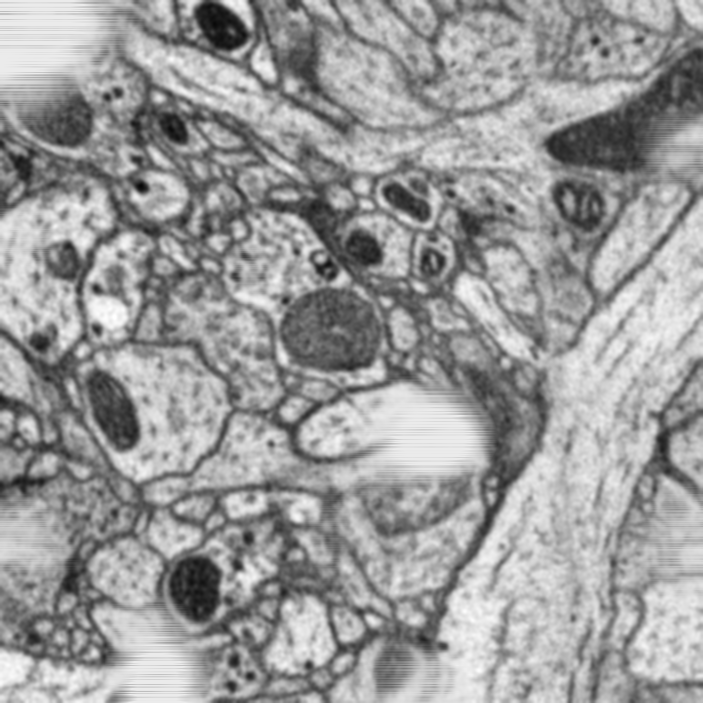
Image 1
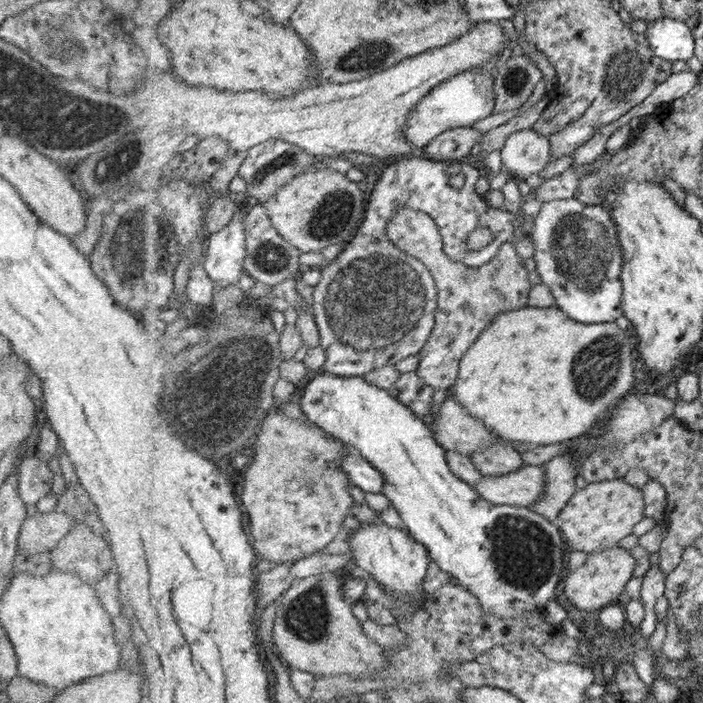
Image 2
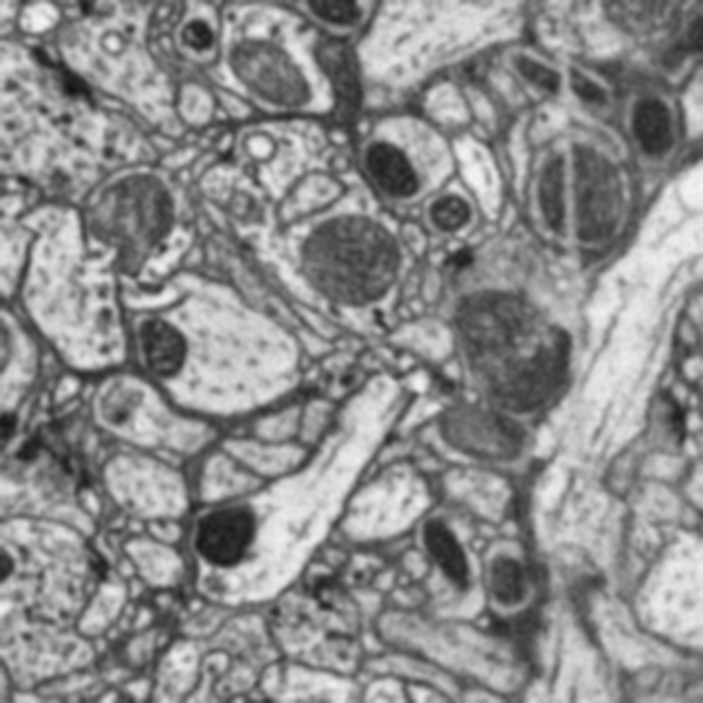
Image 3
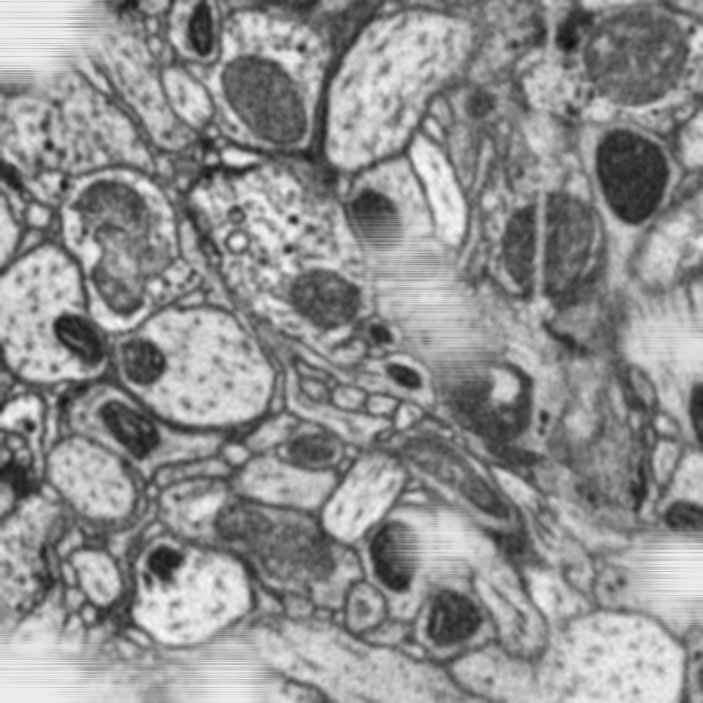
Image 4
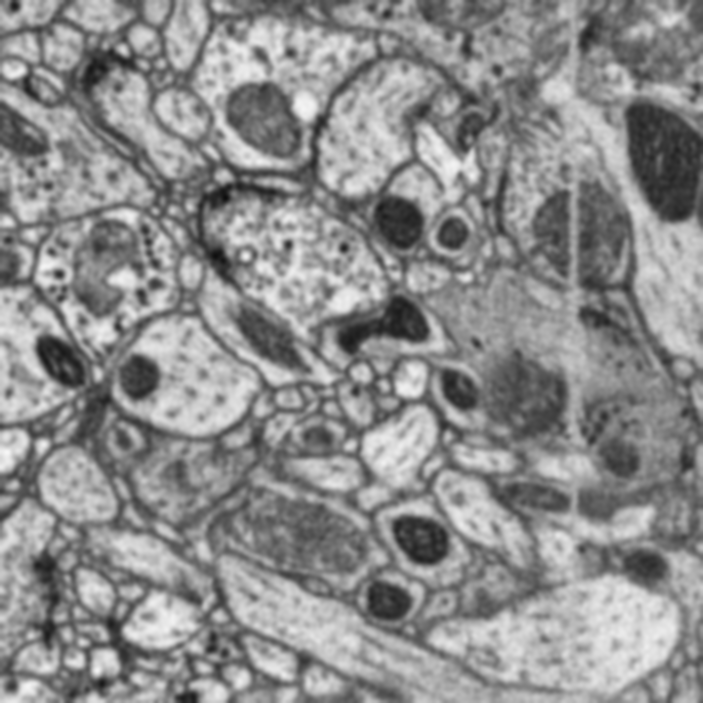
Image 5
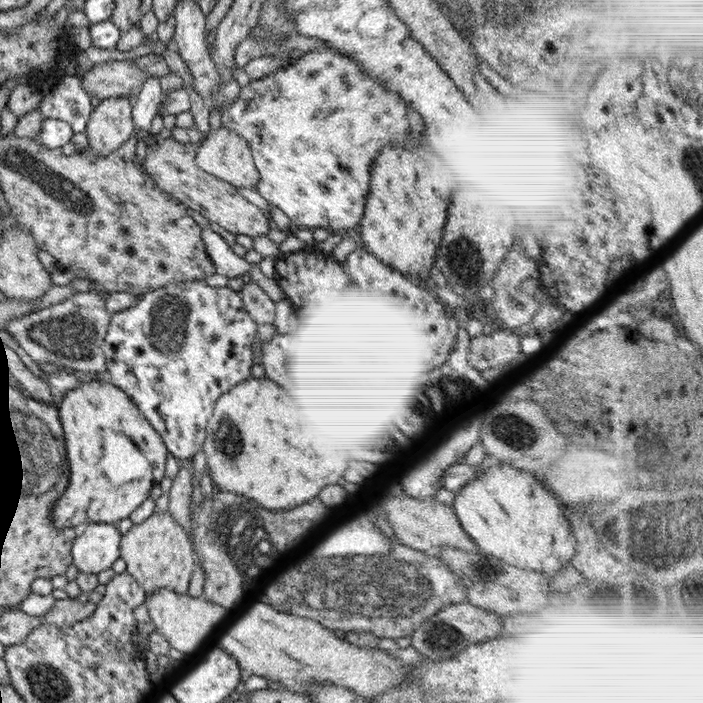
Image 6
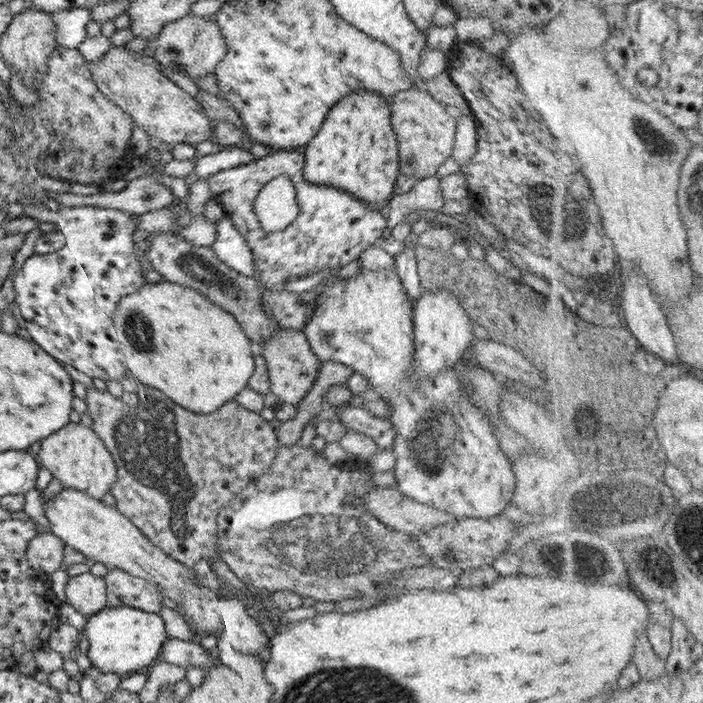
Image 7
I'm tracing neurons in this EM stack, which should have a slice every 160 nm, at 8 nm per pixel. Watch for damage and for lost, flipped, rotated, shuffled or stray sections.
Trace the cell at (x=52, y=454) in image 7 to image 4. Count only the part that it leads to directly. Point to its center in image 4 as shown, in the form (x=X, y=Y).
(x=91, y=478)

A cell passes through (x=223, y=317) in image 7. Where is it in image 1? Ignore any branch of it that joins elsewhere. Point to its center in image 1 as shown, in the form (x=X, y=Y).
(x=150, y=411)

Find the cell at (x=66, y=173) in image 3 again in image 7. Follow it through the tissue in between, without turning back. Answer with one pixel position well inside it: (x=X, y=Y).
(x=77, y=136)

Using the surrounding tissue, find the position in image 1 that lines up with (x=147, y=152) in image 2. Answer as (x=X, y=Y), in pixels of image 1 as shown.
(x=540, y=178)

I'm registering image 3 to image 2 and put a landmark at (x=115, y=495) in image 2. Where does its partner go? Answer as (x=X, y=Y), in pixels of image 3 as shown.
(x=617, y=442)

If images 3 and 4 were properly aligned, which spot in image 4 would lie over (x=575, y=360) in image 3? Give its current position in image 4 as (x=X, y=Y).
(x=534, y=406)

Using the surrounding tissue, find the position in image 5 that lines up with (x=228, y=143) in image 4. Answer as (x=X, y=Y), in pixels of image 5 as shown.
(x=232, y=170)

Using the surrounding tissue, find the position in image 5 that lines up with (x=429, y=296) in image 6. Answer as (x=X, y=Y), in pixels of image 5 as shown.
(x=368, y=243)

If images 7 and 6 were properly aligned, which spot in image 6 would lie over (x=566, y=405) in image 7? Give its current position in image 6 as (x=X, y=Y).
(x=628, y=425)

